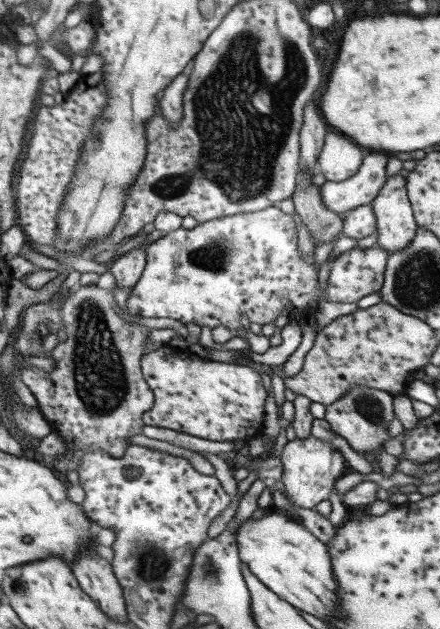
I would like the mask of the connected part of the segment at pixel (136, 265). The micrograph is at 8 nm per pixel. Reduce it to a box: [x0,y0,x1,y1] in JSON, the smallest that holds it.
[111,248,146,290]

